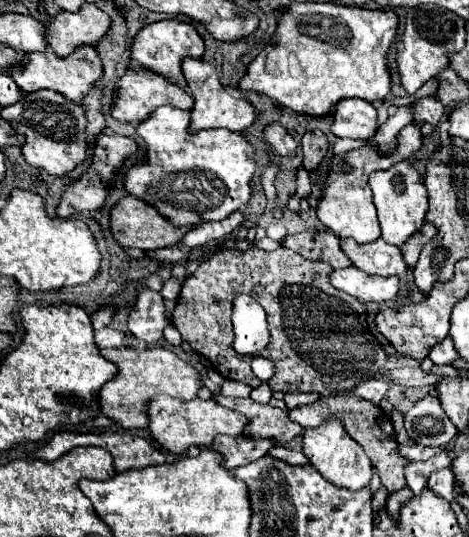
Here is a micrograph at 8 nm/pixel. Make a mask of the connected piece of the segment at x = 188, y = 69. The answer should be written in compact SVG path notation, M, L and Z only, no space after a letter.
M186 58L182 62L182 72L188 82L188 92L194 98L194 108L190 112L190 118L192 118L190 132L200 132L200 130L210 130L210 128L226 128L226 130L234 130L234 132L244 132L246 128L250 128L254 124L256 108L250 102L232 98L220 84L220 74L210 62Z

